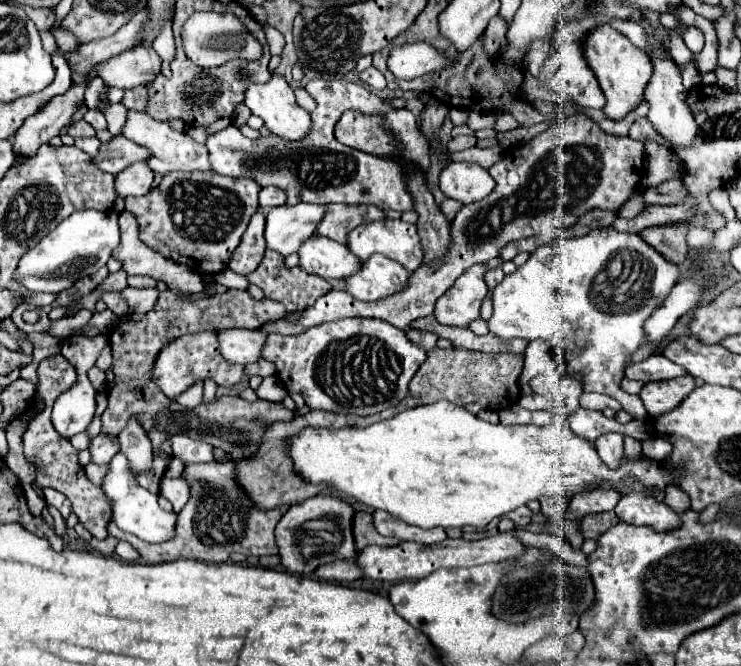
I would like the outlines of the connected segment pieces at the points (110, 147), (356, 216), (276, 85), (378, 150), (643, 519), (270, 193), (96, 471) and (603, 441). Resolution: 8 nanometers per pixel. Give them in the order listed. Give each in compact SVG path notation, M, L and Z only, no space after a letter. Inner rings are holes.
M113 136L109 142L101 142L97 156L91 158L91 164L97 166L103 172L115 174L127 168L127 164L141 162L149 156L145 148L139 148L135 142L123 138L123 136Z
M325 204L325 214L317 224L317 234L345 244L345 236L351 228L383 218L385 216L379 208L367 204Z
M239 72L237 76L239 76L239 80L245 82L245 104L247 104L247 108L249 108L255 116L263 118L265 126L267 126L273 134L283 136L283 138L287 138L287 140L299 140L299 138L303 138L303 136L311 130L309 112L297 106L293 88L287 84L287 80L285 80L283 74L271 72L271 78L269 78L267 82L263 82L263 84L253 82L253 76L247 74L247 72Z
M345 112L335 126L335 138L351 148L369 154L391 154L391 138L383 130L379 118L363 116L359 112Z
M629 492L621 496L615 514L633 526L653 526L655 530L671 530L679 526L679 516L667 504L647 496L645 492Z
M265 186L259 192L259 204L265 210L269 210L273 206L279 206L279 204L285 204L285 200L287 200L285 198L285 192L281 188L275 188L275 186Z
M87 464L85 474L94 484L101 482L101 478L107 474L107 466L97 466L97 464Z
M603 434L595 440L595 450L599 454L599 458L613 470L619 468L621 460L623 460L623 436L621 434Z

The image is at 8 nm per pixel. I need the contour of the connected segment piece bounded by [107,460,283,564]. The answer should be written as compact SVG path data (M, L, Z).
M207 462L207 464L185 464L183 476L191 484L191 498L185 508L179 512L175 536L163 544L149 544L137 536L125 534L113 522L107 524L107 532L119 540L127 540L147 564L173 562L175 558L193 558L199 562L219 564L229 558L231 552L241 552L245 556L265 556L277 554L275 546L275 524L283 516L279 508L275 510L257 510L235 484L233 462Z

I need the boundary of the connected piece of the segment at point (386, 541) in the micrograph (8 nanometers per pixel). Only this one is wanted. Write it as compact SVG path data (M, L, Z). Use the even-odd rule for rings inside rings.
M357 512L353 516L353 536L355 536L355 546L357 550L363 550L369 544L377 544L377 546L395 546L401 540L395 538L385 538L379 536L371 524L371 514L369 512Z

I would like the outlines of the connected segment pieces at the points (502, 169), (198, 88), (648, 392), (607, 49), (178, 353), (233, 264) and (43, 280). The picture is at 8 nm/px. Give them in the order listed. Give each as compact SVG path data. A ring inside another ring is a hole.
M587 114L567 116L561 124L547 128L527 144L511 148L511 152L507 152L497 164L489 168L489 174L497 182L491 196L481 202L467 204L457 212L455 220L451 222L453 242L447 250L447 256L433 262L431 266L417 268L401 292L375 302L361 302L343 290L331 290L311 308L307 308L307 316L303 316L299 324L279 324L279 328L269 328L269 332L295 334L319 322L331 322L347 316L381 318L405 330L413 320L433 314L437 298L447 292L447 288L451 288L451 284L467 268L477 262L497 258L499 250L511 240L535 236L539 232L537 224L533 224L535 216L557 208L577 212L577 216L593 208L617 212L623 202L639 188L643 170L645 146L639 140L607 134Z
M177 48L177 56L171 64L171 78L165 74L157 74L147 88L147 108L145 112L155 120L177 118L189 126L205 128L207 134L217 134L233 124L233 112L243 102L243 84L235 78L235 70L241 66L241 60L231 60L223 66L215 68L199 68L195 66L183 48ZM161 104L165 110L161 110Z
M685 374L679 378L645 384L639 396L647 408L647 414L659 416L661 412L673 410L693 388L695 388L695 378L691 374Z
M601 24L593 30L589 30L589 34L585 36L583 54L607 98L605 108L603 108L607 118L621 120L627 116L629 110L633 110L637 104L641 104L643 88L647 86L647 82L651 78L653 64L643 50L639 50L637 46L631 44L631 40L627 36L623 36L609 24Z
M199 332L199 334L179 336L177 340L169 342L165 348L161 348L161 352L155 358L153 370L151 370L151 380L171 400L177 398L183 390L187 390L189 384L193 384L195 380L205 380L207 376L213 378L219 386L233 386L243 376L243 366L231 364L231 362L223 360L223 356L219 354L215 332Z
M259 206L255 210L255 214L251 216L249 224L247 224L247 230L245 230L245 234L241 238L241 244L237 246L237 250L233 252L233 256L231 256L229 264L227 264L231 270L235 270L241 276L253 272L259 266L259 262L261 262L261 258L265 254L263 224L265 224L265 212Z
M115 210L73 212L53 232L41 238L35 248L25 252L25 256L19 260L17 278L33 292L61 292L65 288L71 288L75 280L91 276L101 266L105 266L117 244L119 244L119 224ZM77 260L83 260L83 264L75 266ZM61 268L67 268L67 272L63 272Z

